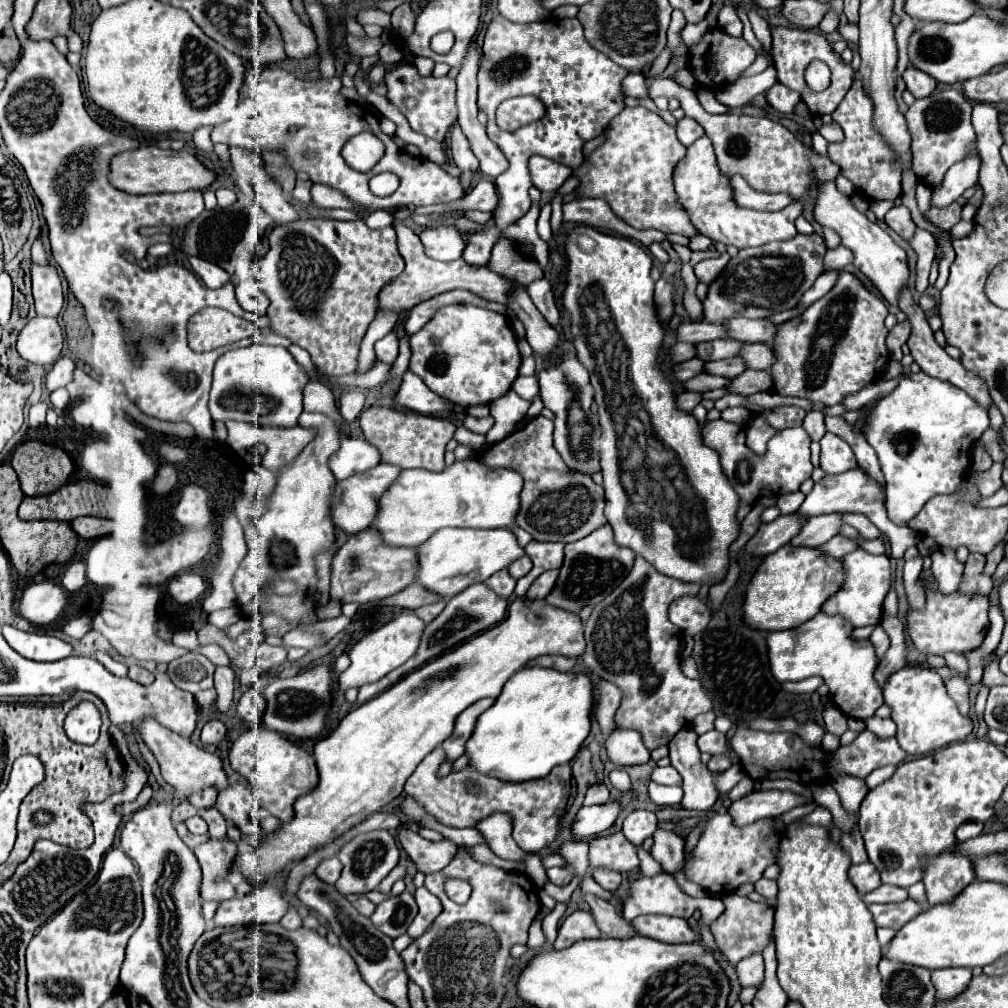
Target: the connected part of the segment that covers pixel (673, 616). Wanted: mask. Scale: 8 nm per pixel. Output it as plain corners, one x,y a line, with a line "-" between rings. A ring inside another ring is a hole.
683,595
681,599
675,599
671,603
671,607
669,607
669,619
683,633
697,635
709,623
711,609
709,609
707,601
703,601
699,595

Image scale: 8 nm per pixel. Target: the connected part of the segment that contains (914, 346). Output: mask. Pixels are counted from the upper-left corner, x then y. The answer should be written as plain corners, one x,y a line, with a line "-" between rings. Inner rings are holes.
907,287
901,289
901,295
899,295
897,305
899,305
899,309
909,317
909,321
911,321
911,325
913,325
913,333
911,333
907,345
909,345
909,349
911,349
911,355
913,355
915,363
917,363
927,375
931,375
931,377
935,377
935,379
941,379
941,381
949,381
949,383
953,383
955,387
967,391
983,409
989,411
991,405
993,405
993,399
991,399
991,395
989,395
989,391
987,391
987,387
985,387
985,381
983,381
979,375
973,375
971,371
965,371
965,367
961,367
959,361
955,361
953,357
949,357
949,355
945,353
945,349
935,343
933,331
931,331
931,327
929,327
929,323
927,323
927,319
925,319
925,313
923,313
923,311
919,309
919,305
911,299
911,293
909,293

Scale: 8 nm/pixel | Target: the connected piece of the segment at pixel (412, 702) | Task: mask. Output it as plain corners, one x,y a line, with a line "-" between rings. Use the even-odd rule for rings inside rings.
515,599
509,605
507,617
499,625
463,643
455,651
449,651
425,663
417,671
405,675
397,685
393,685
391,689
383,691
381,695
369,699
367,703
353,709
349,715
345,715
331,735
317,741
313,747
313,757
319,771
317,787
311,793
297,799
293,803
293,811
295,811
293,819
287,823
281,823
281,827
269,833
267,837
253,839
249,835
241,835
241,839
253,847
253,851
239,853
233,861
233,871
243,875
249,883
265,883
271,877
279,875
287,865
299,863
307,855
317,851
319,847
325,847
337,841
349,829
357,827
369,815
381,811
385,805
389,805
395,797
401,795
405,779
415,771
415,767
423,761
425,755
429,755
439,743
443,743
451,735
455,717
463,709
467,709
471,703
483,697
495,699
501,693
501,687
505,685
505,681
515,671
519,671
527,661
539,655
579,657
583,651
585,651
583,623
577,615
551,607
541,599
535,599
535,601

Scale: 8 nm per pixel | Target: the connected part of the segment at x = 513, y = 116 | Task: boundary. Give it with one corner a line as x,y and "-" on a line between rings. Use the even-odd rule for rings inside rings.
515,97
499,105
499,127
505,131
515,131
541,117
545,117
545,105
537,97

